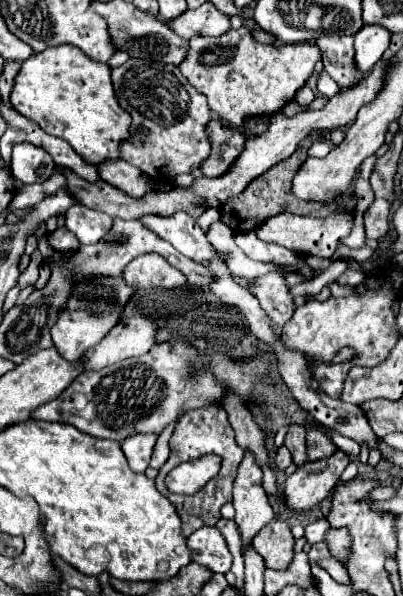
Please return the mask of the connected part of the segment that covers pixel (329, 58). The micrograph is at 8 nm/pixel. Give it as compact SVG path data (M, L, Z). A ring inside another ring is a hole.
M319 36L315 42L321 48L325 72L341 86L357 84L363 74L357 72L353 60L353 36Z

